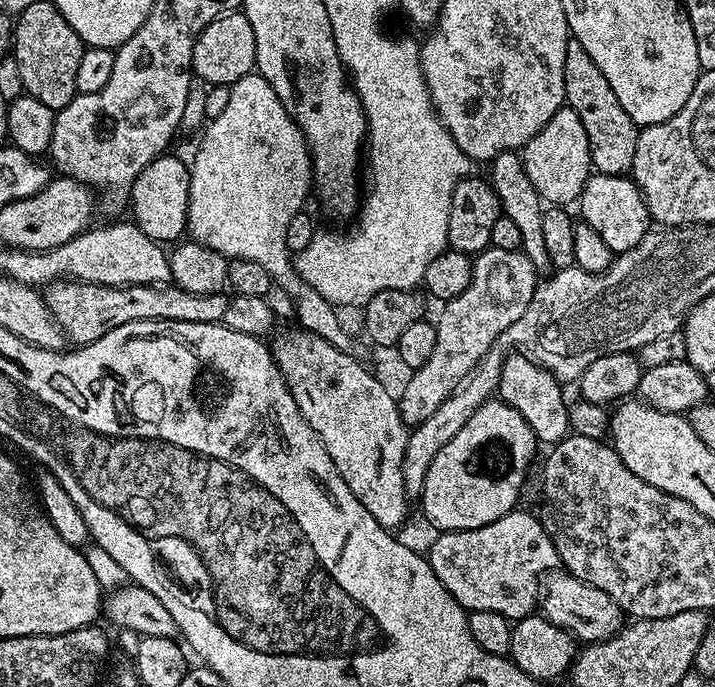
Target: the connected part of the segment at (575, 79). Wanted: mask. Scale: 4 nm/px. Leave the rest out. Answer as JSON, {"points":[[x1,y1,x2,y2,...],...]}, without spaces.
{"points":[[569,39,566,58,564,59,564,99,567,107,582,118,582,126,586,126,586,138,590,142,590,158,593,169,599,174,622,176,631,173,634,162,634,149,638,146,640,128,622,110,622,102,610,90,610,82,598,66,594,66,590,54,582,50,577,40]]}

